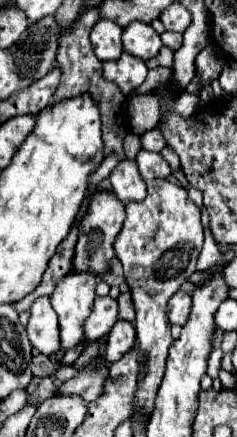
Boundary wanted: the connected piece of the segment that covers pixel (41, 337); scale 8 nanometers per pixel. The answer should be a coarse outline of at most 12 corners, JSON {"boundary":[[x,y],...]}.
{"boundary":[[40,297],[26,325],[32,347],[60,353],[60,329],[50,299]]}

